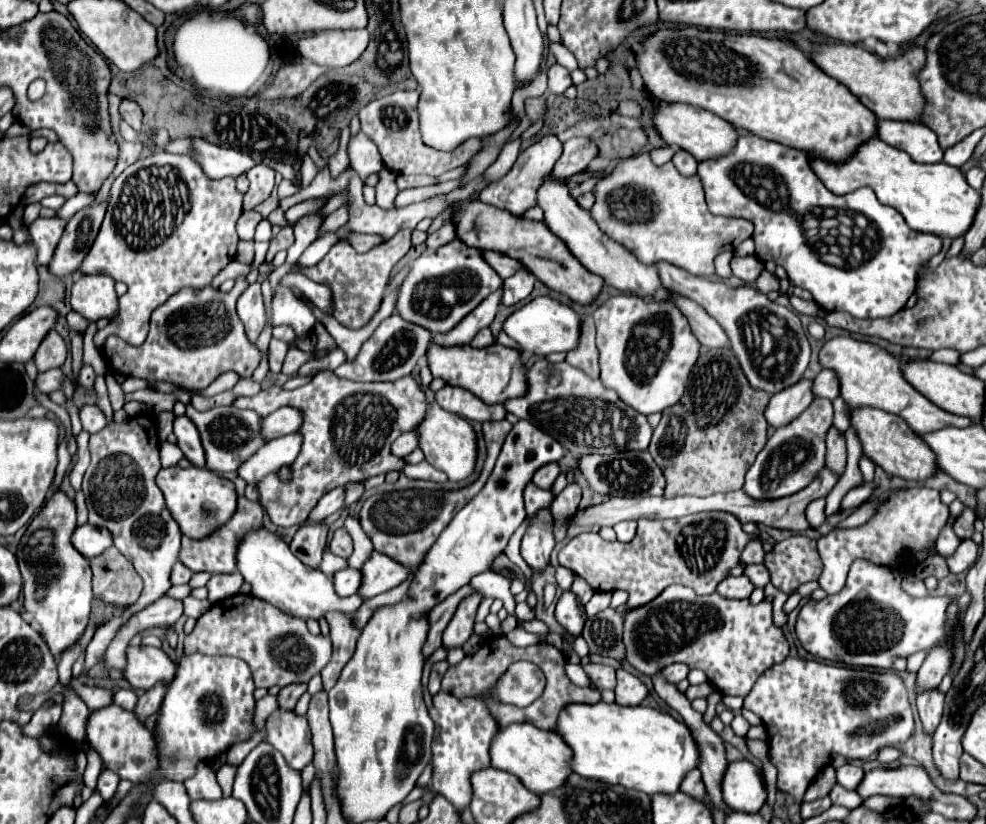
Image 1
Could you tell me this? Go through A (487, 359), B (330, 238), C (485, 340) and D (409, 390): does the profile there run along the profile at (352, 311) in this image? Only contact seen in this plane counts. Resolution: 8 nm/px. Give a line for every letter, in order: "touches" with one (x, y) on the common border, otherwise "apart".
A: apart
B: touches (321, 258)
C: apart
D: apart

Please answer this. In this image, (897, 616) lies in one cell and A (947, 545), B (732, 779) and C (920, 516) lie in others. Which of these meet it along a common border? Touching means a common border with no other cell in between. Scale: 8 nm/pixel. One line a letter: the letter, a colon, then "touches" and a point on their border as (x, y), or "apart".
A: apart
B: apart
C: touches (849, 568)

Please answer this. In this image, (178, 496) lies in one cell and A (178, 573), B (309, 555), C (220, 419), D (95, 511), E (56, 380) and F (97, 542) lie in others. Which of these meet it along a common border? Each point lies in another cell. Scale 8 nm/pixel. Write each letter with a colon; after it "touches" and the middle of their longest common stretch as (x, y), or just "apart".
A: apart
B: apart
C: touches (213, 471)
D: touches (165, 503)
E: apart
F: apart

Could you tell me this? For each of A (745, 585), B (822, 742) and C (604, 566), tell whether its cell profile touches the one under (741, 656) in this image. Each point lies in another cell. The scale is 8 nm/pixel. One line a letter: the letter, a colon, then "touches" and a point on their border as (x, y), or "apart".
A: touches (729, 598)
B: touches (763, 672)
C: touches (667, 587)

